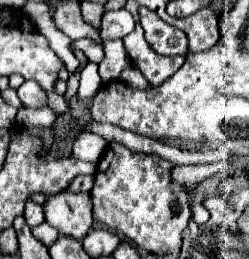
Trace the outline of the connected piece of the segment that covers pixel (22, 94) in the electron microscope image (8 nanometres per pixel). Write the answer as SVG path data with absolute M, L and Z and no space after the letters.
M27 80L19 86L17 90L17 96L21 98L23 106L25 108L43 108L43 106L49 106L49 98L47 98L47 92L43 90L41 84L37 84L35 80Z

